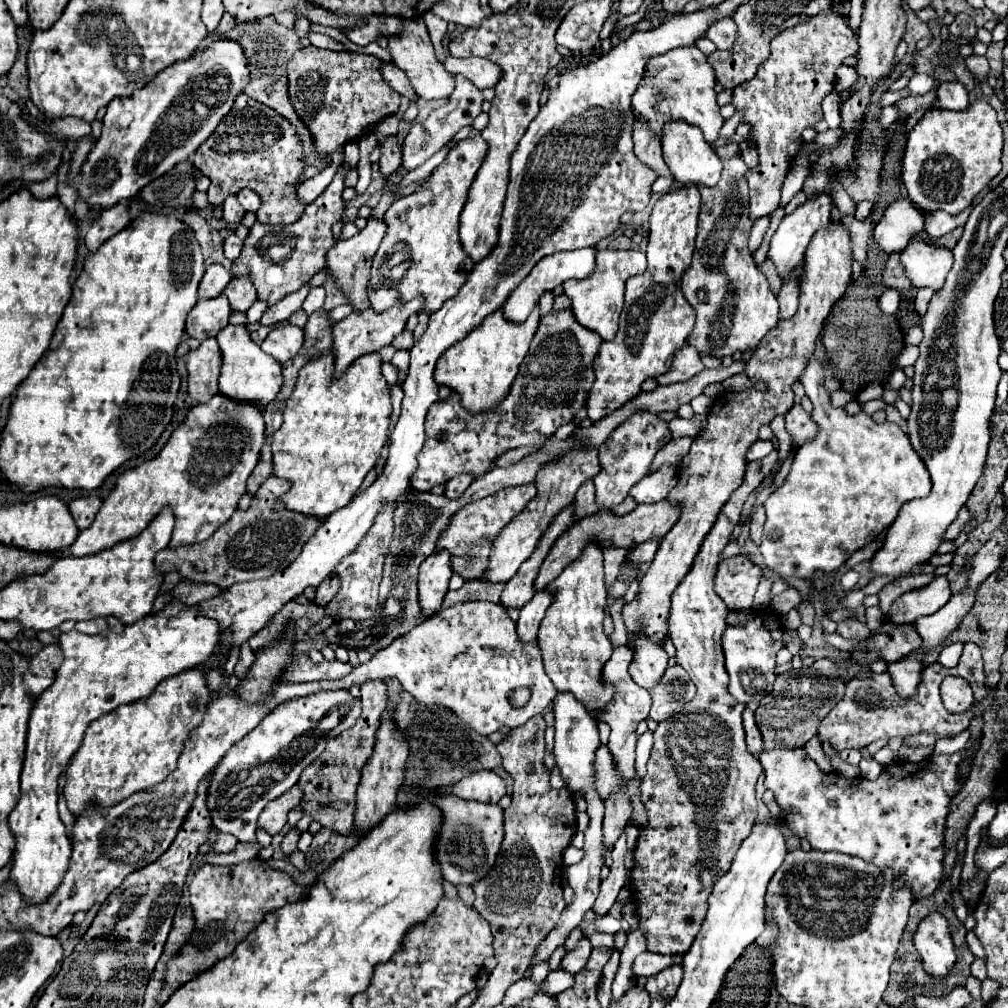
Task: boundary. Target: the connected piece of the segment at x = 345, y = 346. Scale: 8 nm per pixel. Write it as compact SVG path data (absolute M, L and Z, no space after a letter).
M416 297L408 303L402 303L402 305L396 305L396 307L390 307L386 309L384 313L374 313L372 309L366 309L362 313L350 313L346 319L342 319L340 323L334 325L332 329L332 337L334 337L334 345L332 345L332 351L334 351L334 377L340 377L344 375L344 371L362 355L366 353L374 353L386 345L392 343L392 339L396 335L400 335L404 331L404 325L410 317L410 313L418 313L424 305L424 297Z

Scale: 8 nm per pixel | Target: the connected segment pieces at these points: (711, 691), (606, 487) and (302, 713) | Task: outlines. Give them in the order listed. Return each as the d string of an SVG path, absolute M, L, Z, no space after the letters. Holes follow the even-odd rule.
M772 451L762 461L746 465L744 483L722 507L690 573L672 595L668 625L670 639L676 647L676 661L690 673L698 689L696 697L684 705L684 711L704 713L716 719L684 719L682 729L680 715L658 723L648 773L640 787L646 807L646 825L634 849L630 885L636 915L642 919L640 927L646 937L646 947L662 955L684 955L688 951L706 917L708 897L716 879L728 871L740 843L750 835L756 821L754 785L762 773L762 765L746 749L742 727L742 711L746 705L738 703L728 693L728 673L720 645L728 607L724 607L724 601L714 593L712 579L720 553L740 521L746 499L768 477L776 461L778 453Z
M636 413L632 419L624 421L598 449L600 457L600 473L594 477L596 485L596 501L606 511L624 501L628 491L648 475L648 467L660 447L664 447L672 439L666 421L660 421L654 413Z
M320 691L308 697L292 699L290 703L278 705L262 723L252 729L244 739L234 743L224 755L222 763L212 771L208 787L208 811L212 815L214 829L232 833L238 841L256 839L256 819L268 801L276 799L292 785L298 783L302 771L316 761L326 749L326 741L342 733L356 723L360 715L360 701L348 691ZM346 707L348 711L340 717L340 723L330 731L318 731L318 723L334 709Z

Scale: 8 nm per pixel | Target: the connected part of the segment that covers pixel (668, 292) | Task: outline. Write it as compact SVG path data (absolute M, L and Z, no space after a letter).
M696 185L668 191L656 201L650 215L646 249L648 269L628 279L624 309L620 313L620 329L612 341L600 345L592 365L596 381L586 401L586 411L592 423L604 419L612 411L620 409L626 401L634 399L642 391L640 385L648 377L664 375L672 365L674 353L692 333L696 313L680 291L680 279L692 263L698 213L700 191Z

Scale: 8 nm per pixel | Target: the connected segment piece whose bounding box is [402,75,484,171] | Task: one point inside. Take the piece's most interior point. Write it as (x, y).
(424, 139)

